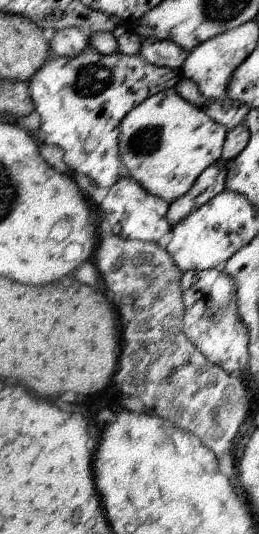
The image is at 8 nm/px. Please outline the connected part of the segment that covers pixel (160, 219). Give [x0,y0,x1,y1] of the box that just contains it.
[100,175,172,245]

